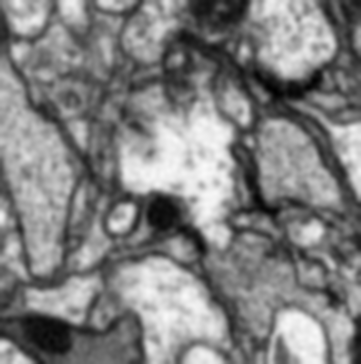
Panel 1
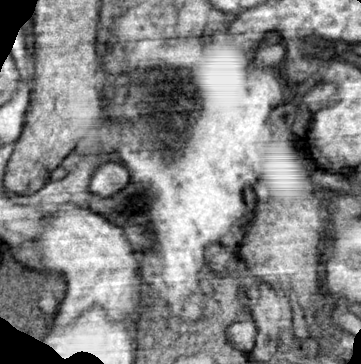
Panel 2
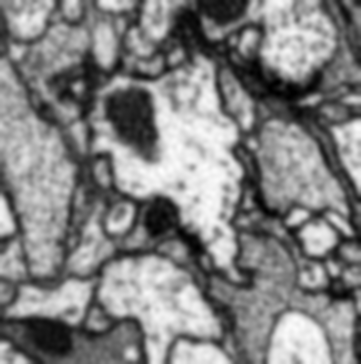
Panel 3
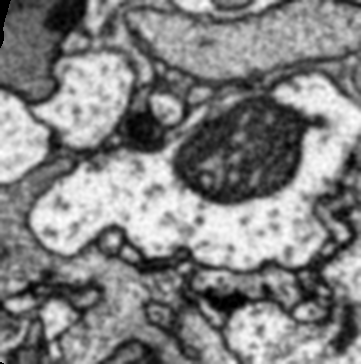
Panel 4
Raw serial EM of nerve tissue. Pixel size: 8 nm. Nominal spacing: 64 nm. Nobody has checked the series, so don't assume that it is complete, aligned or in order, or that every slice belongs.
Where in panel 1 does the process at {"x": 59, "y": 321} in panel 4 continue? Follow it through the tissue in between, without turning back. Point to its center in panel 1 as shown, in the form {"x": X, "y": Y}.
{"x": 310, "y": 233}

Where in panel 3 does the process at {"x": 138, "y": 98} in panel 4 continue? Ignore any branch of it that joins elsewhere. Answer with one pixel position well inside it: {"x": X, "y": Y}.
{"x": 156, "y": 223}

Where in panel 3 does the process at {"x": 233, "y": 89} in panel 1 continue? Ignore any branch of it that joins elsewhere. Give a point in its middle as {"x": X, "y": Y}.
{"x": 240, "y": 103}

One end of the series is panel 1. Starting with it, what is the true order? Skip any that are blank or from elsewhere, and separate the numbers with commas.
1, 3, 2, 4

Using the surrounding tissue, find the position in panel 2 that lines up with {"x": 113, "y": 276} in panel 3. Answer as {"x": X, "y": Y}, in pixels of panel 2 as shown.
{"x": 73, "y": 225}

